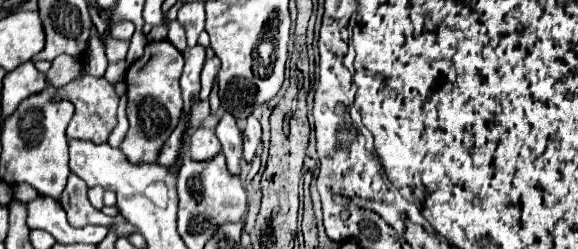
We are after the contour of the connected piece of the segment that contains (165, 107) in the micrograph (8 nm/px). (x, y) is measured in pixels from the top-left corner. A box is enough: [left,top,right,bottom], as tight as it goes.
[121,42,183,164]

